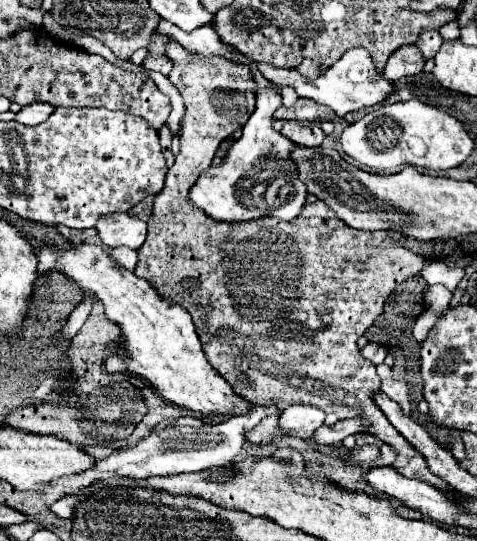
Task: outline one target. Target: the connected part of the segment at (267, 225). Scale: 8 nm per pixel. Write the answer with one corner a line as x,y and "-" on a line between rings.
168,41
166,55
174,63
168,79
184,99
186,115
180,135
180,153
166,175
164,189
154,197
148,237
138,251
140,261
134,273
140,279
152,281
162,297
176,301
192,315
206,359
240,397
254,405
268,405
272,401
280,411
296,403
314,405
324,413
336,413
340,421
364,417
368,427
362,433
374,435
394,449
396,461
392,467
400,475
440,485
440,489
450,489
446,481
430,473
426,461
418,457
418,451
390,425
372,401
372,397
380,393
380,377
374,363
364,359
356,345
364,331
384,311
384,303
394,287
420,273
424,257
398,245
386,235
386,231
358,231
344,225
344,221
340,221
322,201
306,205
302,215
290,223
276,217
244,223
212,221
202,209
196,209
188,199
188,191
210,167
210,159
218,145
228,135
242,129
254,113
258,85
248,65
238,65
224,57
190,55
176,41

